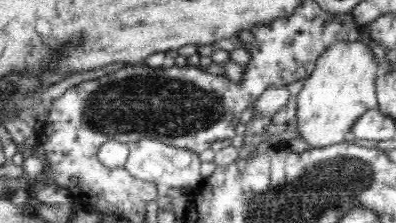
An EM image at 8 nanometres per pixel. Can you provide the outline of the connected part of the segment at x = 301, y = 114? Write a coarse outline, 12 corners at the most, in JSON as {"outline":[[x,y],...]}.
{"outline":[[360,40],[325,48],[296,95],[309,149],[350,139],[377,109],[377,59]]}

